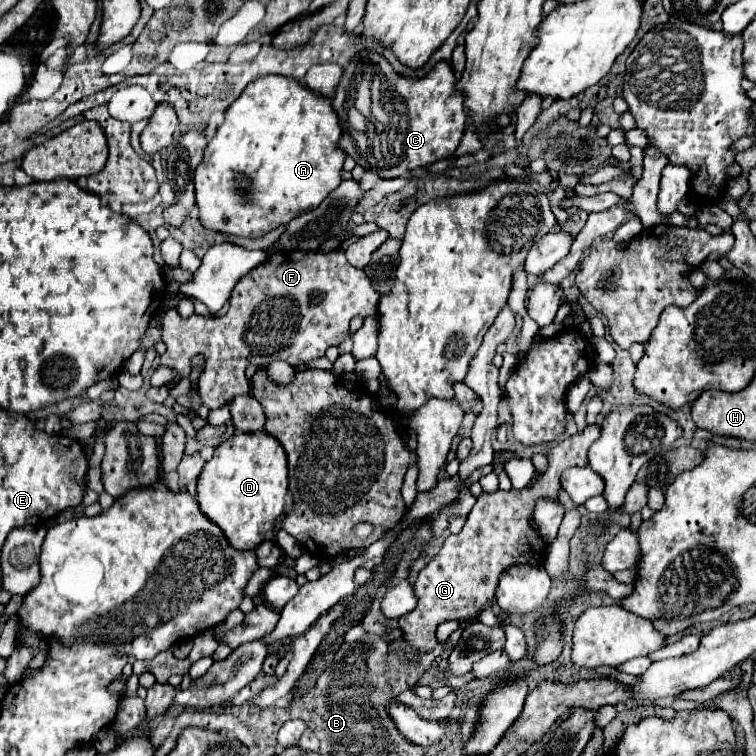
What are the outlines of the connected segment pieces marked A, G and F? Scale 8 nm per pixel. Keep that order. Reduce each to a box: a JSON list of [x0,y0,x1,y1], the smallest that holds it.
[[195,74,345,238],[399,426,601,652],[161,250,379,408]]

